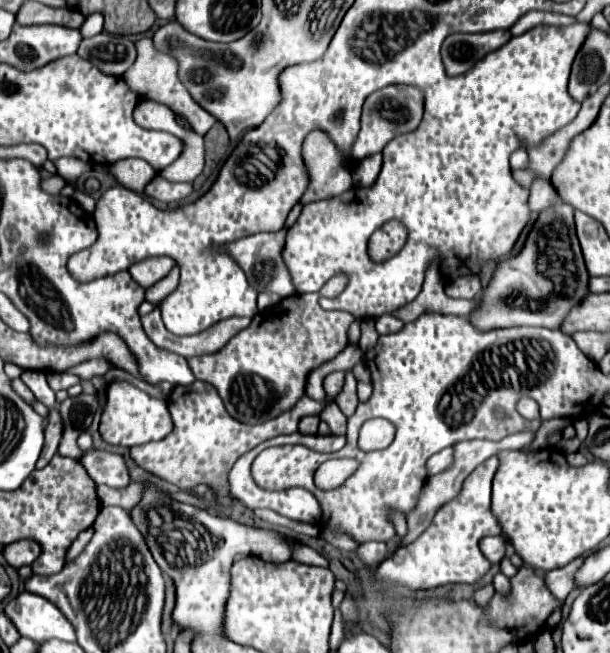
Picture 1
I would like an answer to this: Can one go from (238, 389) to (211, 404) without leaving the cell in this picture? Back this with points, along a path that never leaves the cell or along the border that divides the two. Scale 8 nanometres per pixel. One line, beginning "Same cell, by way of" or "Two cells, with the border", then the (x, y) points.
Two cells, with the border (196, 380), (201, 380), (214, 386), (232, 418), (251, 425), (261, 424), (266, 422), (266, 420), (277, 418), (282, 412), (292, 408), (305, 393)

